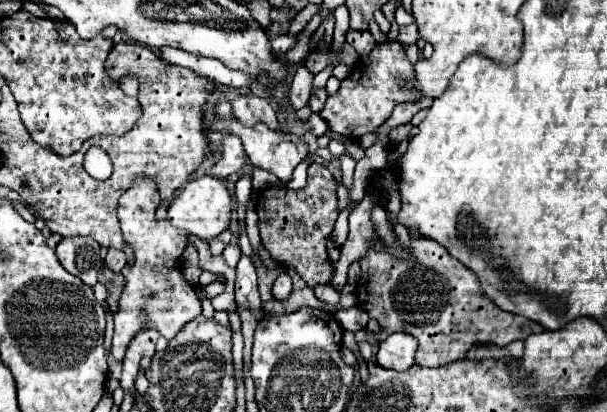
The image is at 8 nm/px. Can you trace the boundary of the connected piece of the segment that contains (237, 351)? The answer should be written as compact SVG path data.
M241 331L233 332L232 335L232 357L234 368L241 372L241 378L245 379L243 374L243 347L244 341Z

